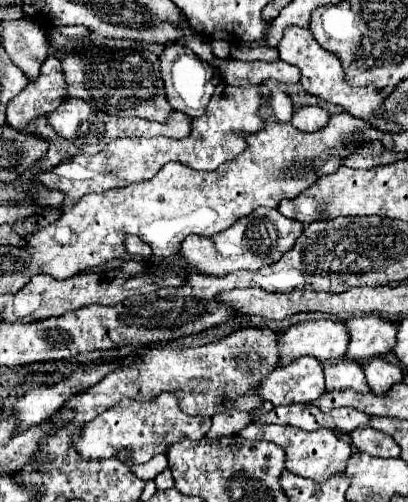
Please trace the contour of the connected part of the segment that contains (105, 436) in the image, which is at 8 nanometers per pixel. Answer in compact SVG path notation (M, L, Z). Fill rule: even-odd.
M159 394L155 400L139 402L139 400L121 400L117 406L99 414L93 422L89 422L81 434L73 438L75 450L85 460L101 460L115 458L121 450L131 450L133 464L149 462L155 454L165 454L169 446L179 442L179 438L199 440L211 428L209 416L189 416L179 410L175 394Z

